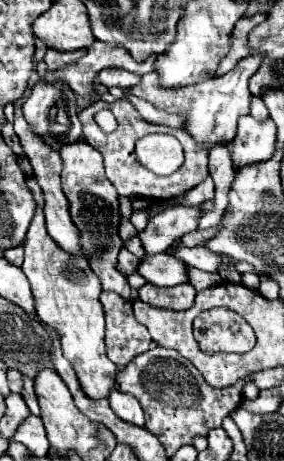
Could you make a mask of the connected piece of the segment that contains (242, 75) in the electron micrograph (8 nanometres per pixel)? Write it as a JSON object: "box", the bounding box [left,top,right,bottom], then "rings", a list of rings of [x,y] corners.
{"box":[110,56,262,150],"rings":[[[246,56],[228,74],[224,74],[220,78],[212,78],[212,80],[204,80],[204,84],[172,88],[172,90],[160,88],[158,86],[158,74],[150,72],[150,74],[142,76],[142,84],[134,86],[130,90],[112,88],[110,94],[114,98],[122,98],[126,94],[134,94],[138,98],[144,98],[144,100],[152,102],[156,108],[160,108],[164,112],[172,112],[172,114],[184,116],[184,130],[190,132],[190,136],[196,140],[196,144],[200,144],[206,150],[210,150],[214,146],[220,146],[220,144],[230,146],[234,136],[236,136],[238,118],[250,114],[252,94],[248,90],[248,80],[256,72],[256,68],[260,68],[260,60],[262,60],[262,56]]]}

